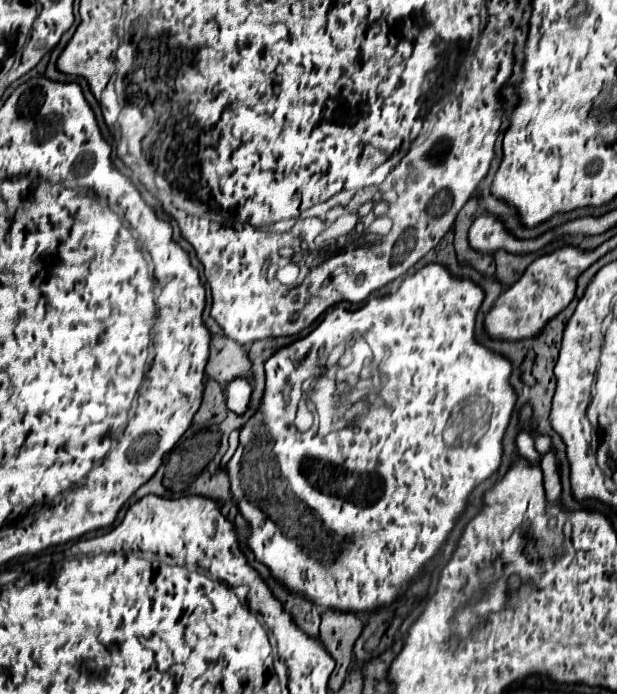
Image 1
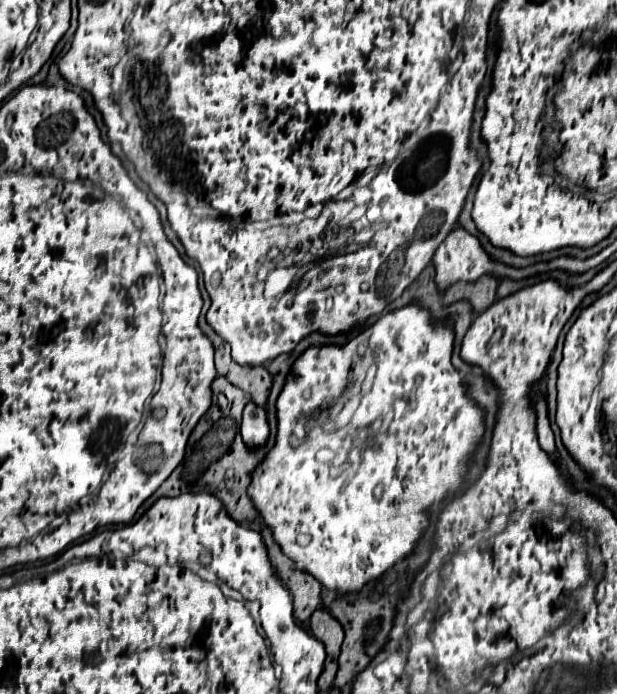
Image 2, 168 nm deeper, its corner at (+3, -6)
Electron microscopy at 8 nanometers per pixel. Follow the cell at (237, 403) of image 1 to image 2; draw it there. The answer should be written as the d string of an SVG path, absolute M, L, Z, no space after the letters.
M247 403L241 421L241 437L249 449L261 449L269 439L269 423L265 417L265 409L255 403Z

